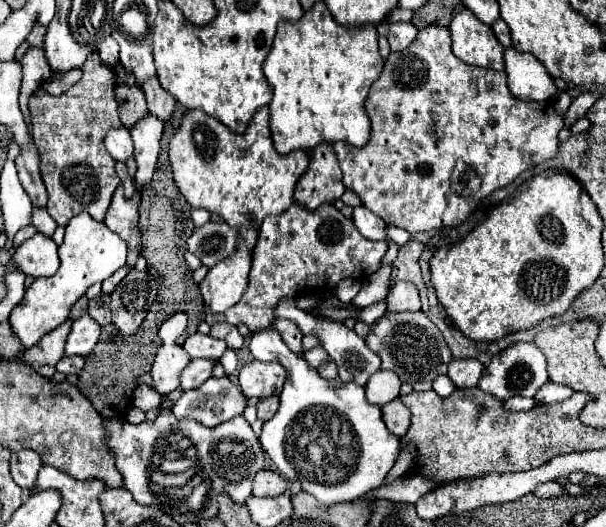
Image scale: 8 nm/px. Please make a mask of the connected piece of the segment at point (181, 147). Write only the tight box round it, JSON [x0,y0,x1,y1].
[169,107,309,229]

